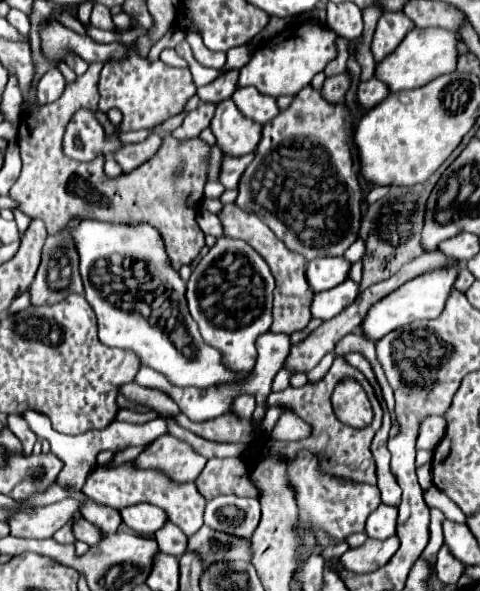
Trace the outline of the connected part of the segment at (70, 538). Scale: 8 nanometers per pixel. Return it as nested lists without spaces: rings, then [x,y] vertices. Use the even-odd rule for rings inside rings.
[[[76,514],[72,520],[68,520],[68,524],[66,524],[62,530],[58,530],[58,532],[54,534],[54,540],[62,542],[62,544],[74,544],[76,538],[74,538],[74,534],[72,534],[72,524],[76,522],[76,518],[80,518],[80,514]]]

